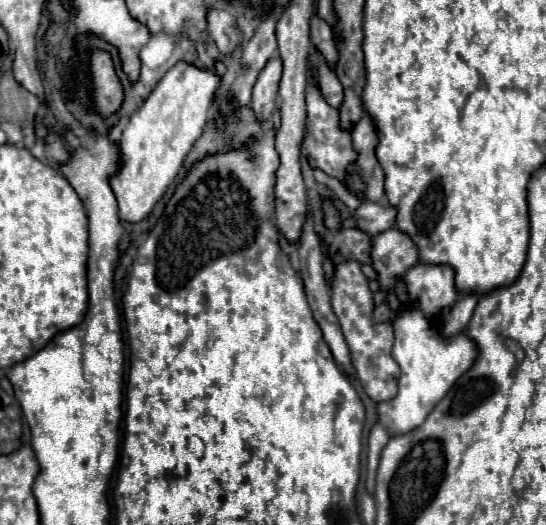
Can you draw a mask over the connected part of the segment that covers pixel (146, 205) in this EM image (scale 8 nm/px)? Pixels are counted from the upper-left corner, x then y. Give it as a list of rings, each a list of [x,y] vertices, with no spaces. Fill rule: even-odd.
[[[181,61],[165,73],[143,107],[133,113],[121,137],[115,141],[119,149],[119,169],[109,177],[123,221],[139,223],[163,197],[179,173],[183,159],[203,133],[219,83],[221,79],[213,69],[197,69]]]

